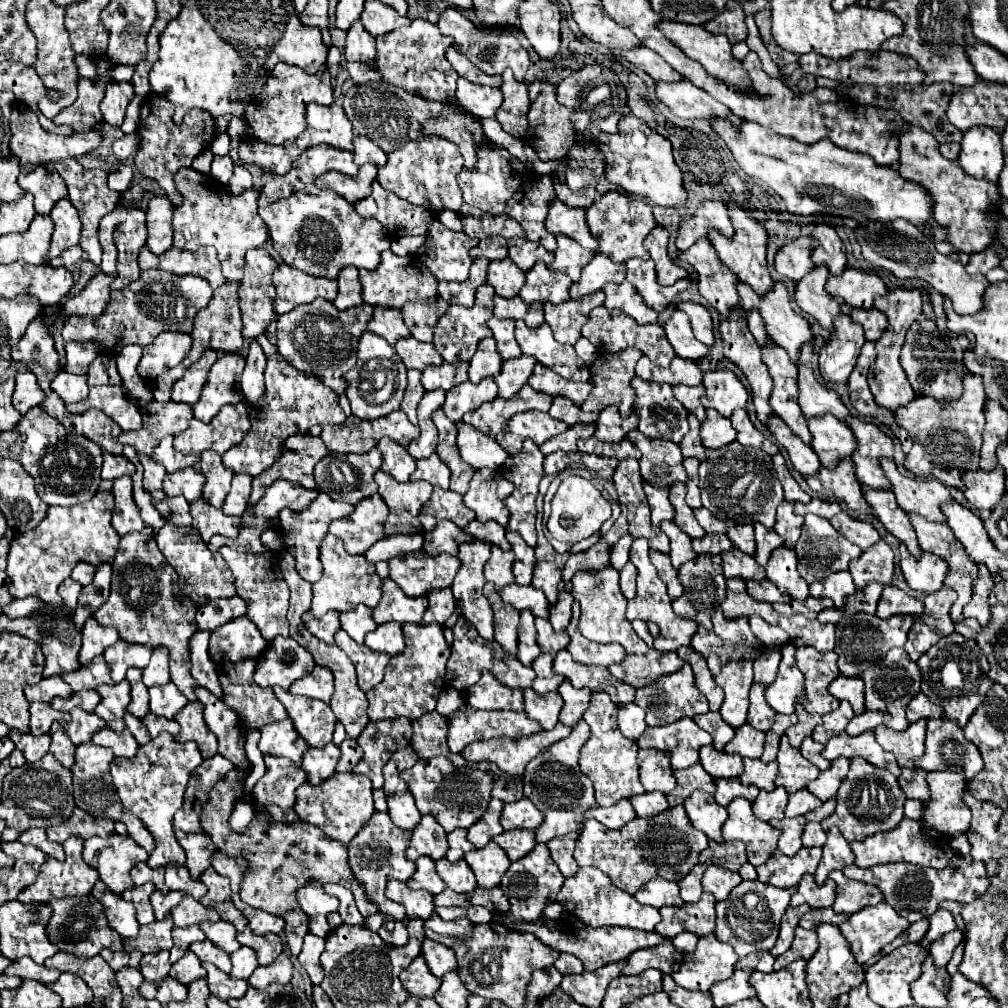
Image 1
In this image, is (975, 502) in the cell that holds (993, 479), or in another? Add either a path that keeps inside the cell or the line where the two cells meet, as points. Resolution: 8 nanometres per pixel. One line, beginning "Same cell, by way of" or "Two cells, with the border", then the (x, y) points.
Same cell, by way of (989, 497)

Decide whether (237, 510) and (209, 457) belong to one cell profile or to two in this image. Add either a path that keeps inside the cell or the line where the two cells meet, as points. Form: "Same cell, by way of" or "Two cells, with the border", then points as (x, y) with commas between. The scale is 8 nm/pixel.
Two cells, with the border (222, 509), (225, 499), (227, 498), (228, 492), (230, 491), (231, 481), (235, 473)

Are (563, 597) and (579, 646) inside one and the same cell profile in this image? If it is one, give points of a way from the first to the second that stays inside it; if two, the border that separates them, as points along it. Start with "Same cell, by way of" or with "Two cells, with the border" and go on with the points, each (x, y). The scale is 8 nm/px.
Two cells, with the border (566, 631), (566, 628), (570, 623), (570, 618), (573, 610), (573, 603), (575, 601)

